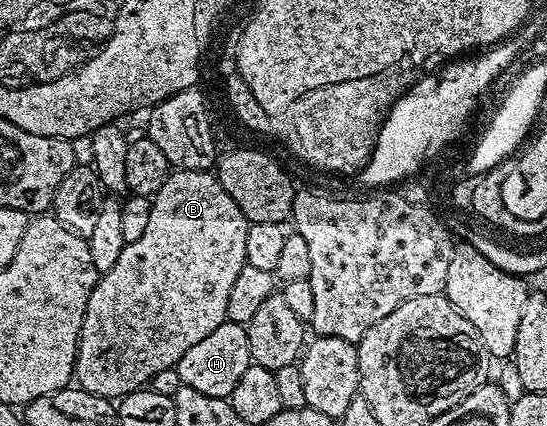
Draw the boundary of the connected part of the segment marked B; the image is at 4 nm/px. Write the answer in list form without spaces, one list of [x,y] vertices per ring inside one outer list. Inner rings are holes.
[[[174,169],[170,173],[169,179],[163,184],[163,188],[159,188],[159,192],[152,195],[151,199],[151,214],[148,217],[148,225],[144,229],[143,236],[134,242],[126,242],[118,262],[105,274],[98,277],[95,288],[91,292],[91,300],[87,300],[87,312],[83,316],[83,328],[77,345],[76,385],[95,396],[103,396],[110,400],[120,400],[126,394],[148,387],[157,373],[176,367],[183,352],[187,352],[193,345],[199,344],[199,340],[203,340],[203,336],[211,336],[211,332],[215,332],[215,328],[219,328],[219,324],[226,322],[227,296],[231,296],[231,287],[235,285],[235,279],[239,277],[239,272],[247,264],[245,261],[247,228],[250,221],[243,216],[239,204],[235,204],[235,200],[231,200],[231,196],[223,188],[216,173],[208,170]]]

